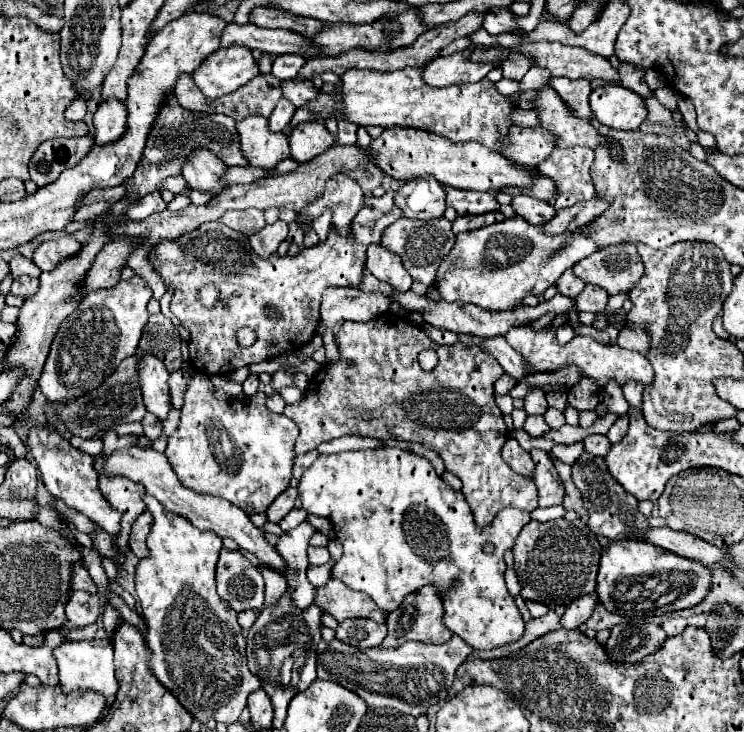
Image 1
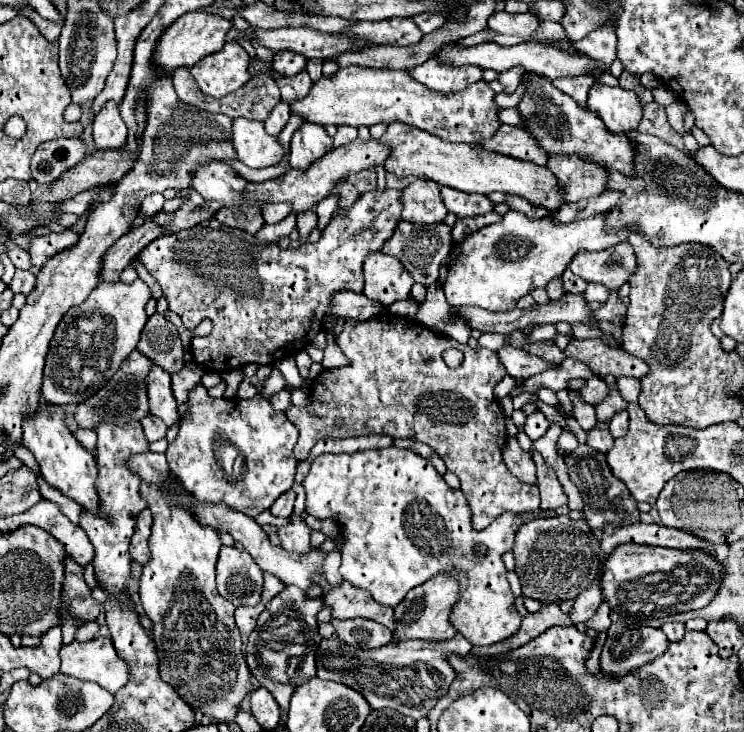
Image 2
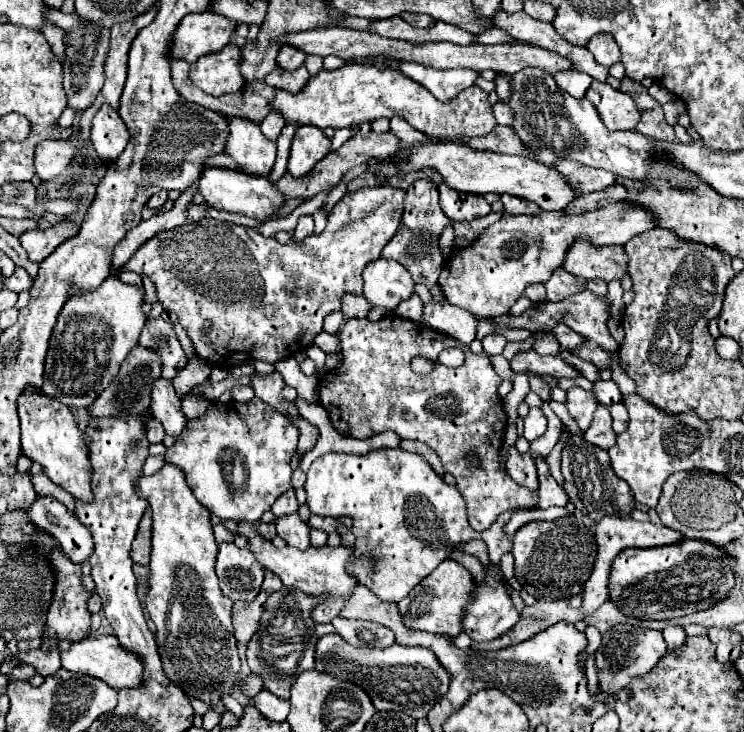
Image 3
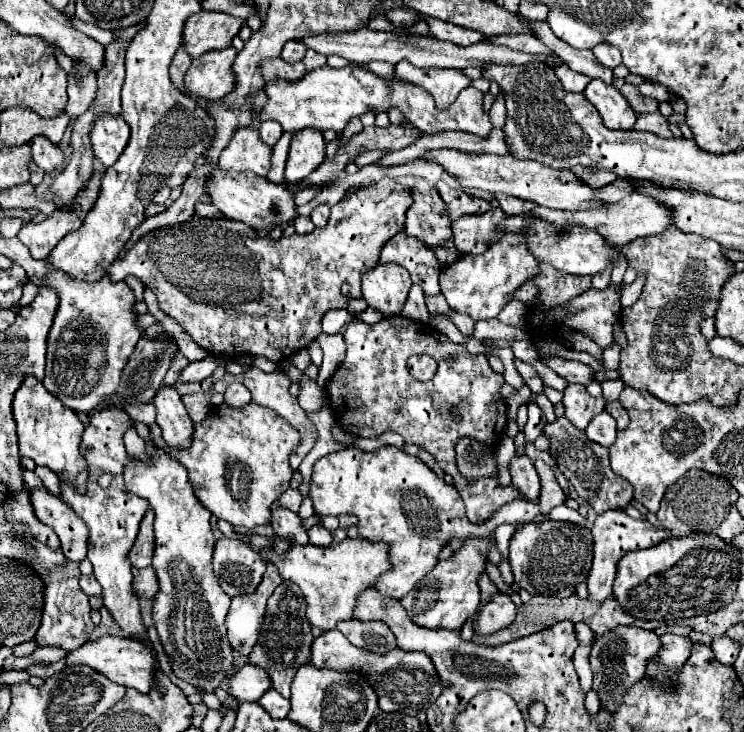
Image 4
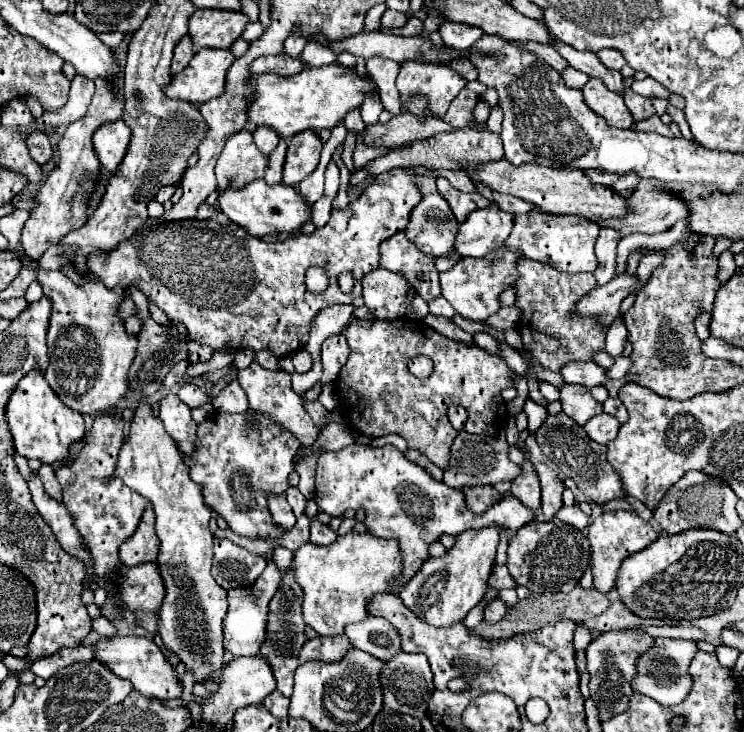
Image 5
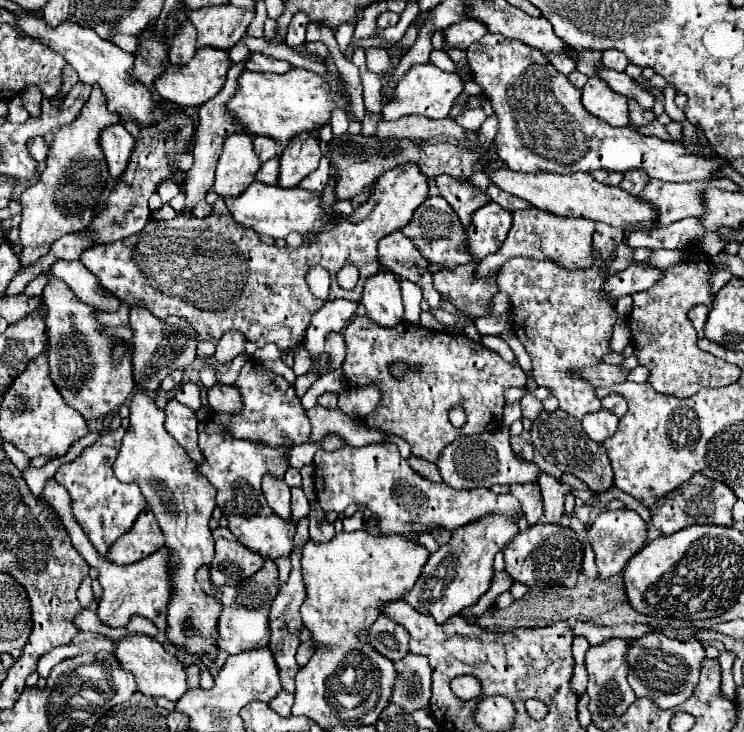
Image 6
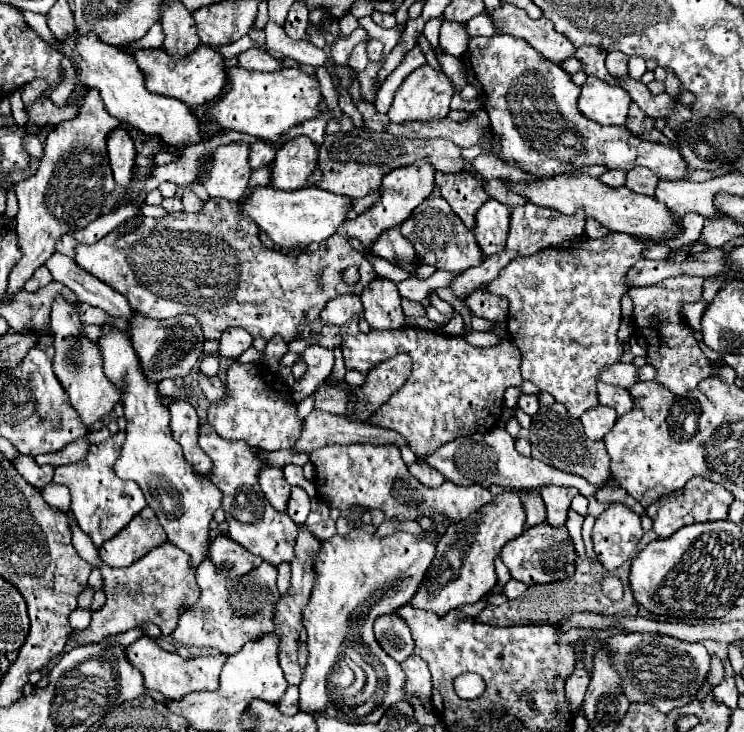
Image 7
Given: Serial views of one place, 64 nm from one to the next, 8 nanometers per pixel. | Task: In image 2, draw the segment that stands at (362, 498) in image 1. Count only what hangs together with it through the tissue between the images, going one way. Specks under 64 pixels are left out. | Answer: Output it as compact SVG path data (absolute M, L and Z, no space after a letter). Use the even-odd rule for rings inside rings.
M396 446L354 454L322 454L312 462L302 486L306 490L306 512L316 518L332 518L342 526L342 534L346 536L340 566L342 578L358 588L368 590L376 602L396 606L414 586L424 584L438 572L452 572L462 588L460 600L454 606L450 620L470 644L494 644L498 640L510 638L520 628L522 616L514 608L514 594L508 586L506 568L502 564L502 554L512 550L514 534L520 526L516 514L504 512L488 528L476 532L470 526L470 508L462 490L452 490L434 470L434 466L422 456ZM476 544L484 544L488 548L482 564L478 556L472 554Z

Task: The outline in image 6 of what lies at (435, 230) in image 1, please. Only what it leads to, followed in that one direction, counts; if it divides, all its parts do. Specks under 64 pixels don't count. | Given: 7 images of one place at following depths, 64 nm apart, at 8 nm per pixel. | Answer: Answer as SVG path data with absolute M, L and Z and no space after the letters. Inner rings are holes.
M400 230L378 242L378 260L402 278L416 282L430 308L440 308L440 292L432 286L432 274L426 270L428 260L422 258L412 240L408 240Z

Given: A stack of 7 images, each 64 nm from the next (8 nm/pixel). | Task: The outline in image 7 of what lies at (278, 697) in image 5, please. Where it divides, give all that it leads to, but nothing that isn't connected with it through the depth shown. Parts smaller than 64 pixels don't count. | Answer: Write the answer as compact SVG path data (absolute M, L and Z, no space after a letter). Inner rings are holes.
M290 686L286 690L286 694L278 700L278 706L280 706L280 712L286 714L286 716L292 716L296 714L300 708L298 708L298 688L296 686Z

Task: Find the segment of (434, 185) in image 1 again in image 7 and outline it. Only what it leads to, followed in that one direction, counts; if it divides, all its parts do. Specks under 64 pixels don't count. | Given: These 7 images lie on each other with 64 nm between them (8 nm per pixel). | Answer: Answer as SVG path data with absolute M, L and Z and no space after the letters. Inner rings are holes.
M428 198L424 200L400 226L400 232L404 238L410 240L416 248L416 258L420 264L432 264L436 270L448 270L448 272L464 272L470 266L476 266L484 260L484 254L480 252L480 246L476 244L474 234L462 224L462 220L452 212L448 202L444 198Z

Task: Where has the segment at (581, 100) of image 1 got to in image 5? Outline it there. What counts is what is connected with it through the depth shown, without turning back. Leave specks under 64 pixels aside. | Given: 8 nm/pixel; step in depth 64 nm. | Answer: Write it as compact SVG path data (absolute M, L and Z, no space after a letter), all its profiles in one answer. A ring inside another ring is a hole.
M566 68L566 70L562 72L562 78L564 78L566 86L570 86L570 88L582 88L582 86L588 82L590 76L586 76L586 74L582 74L582 72L574 70L574 68Z

